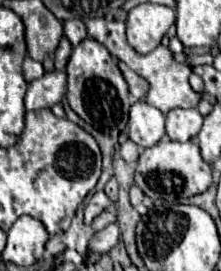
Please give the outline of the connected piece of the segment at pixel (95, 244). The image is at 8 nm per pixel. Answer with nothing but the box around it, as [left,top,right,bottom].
[90,223,120,253]

